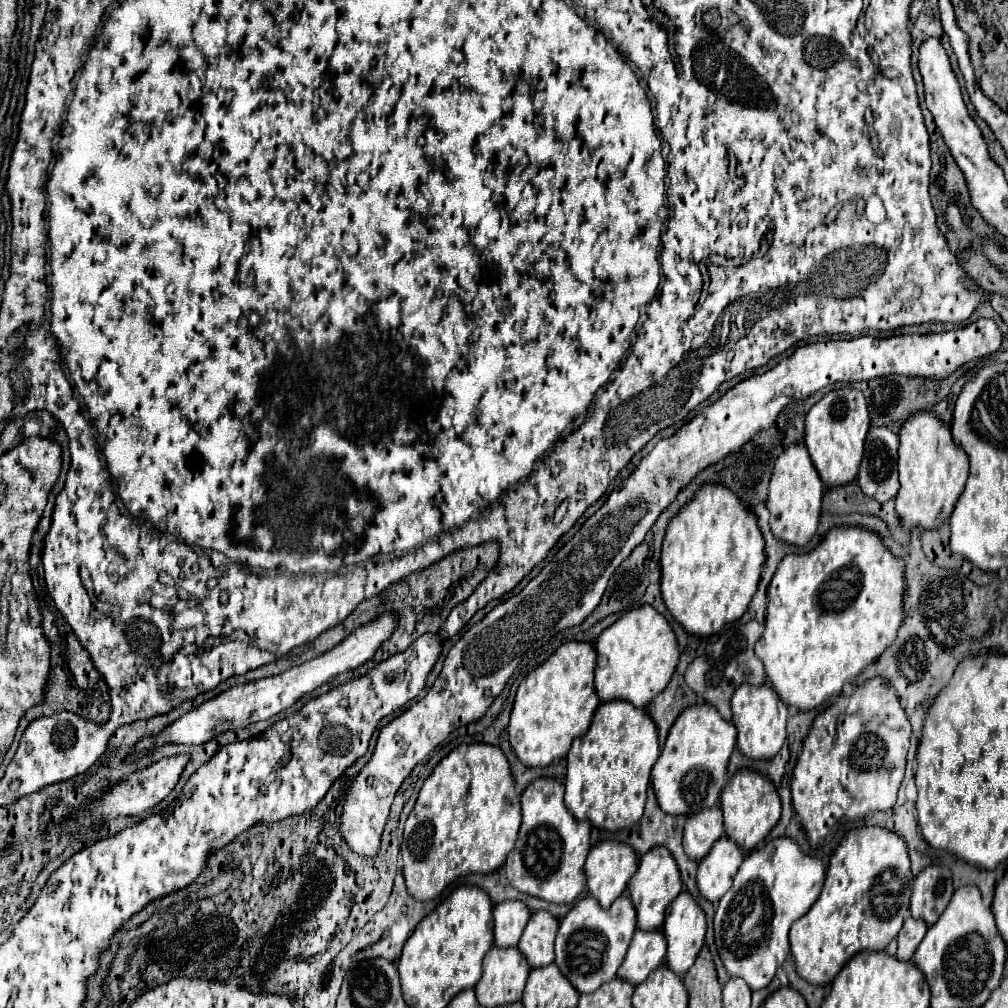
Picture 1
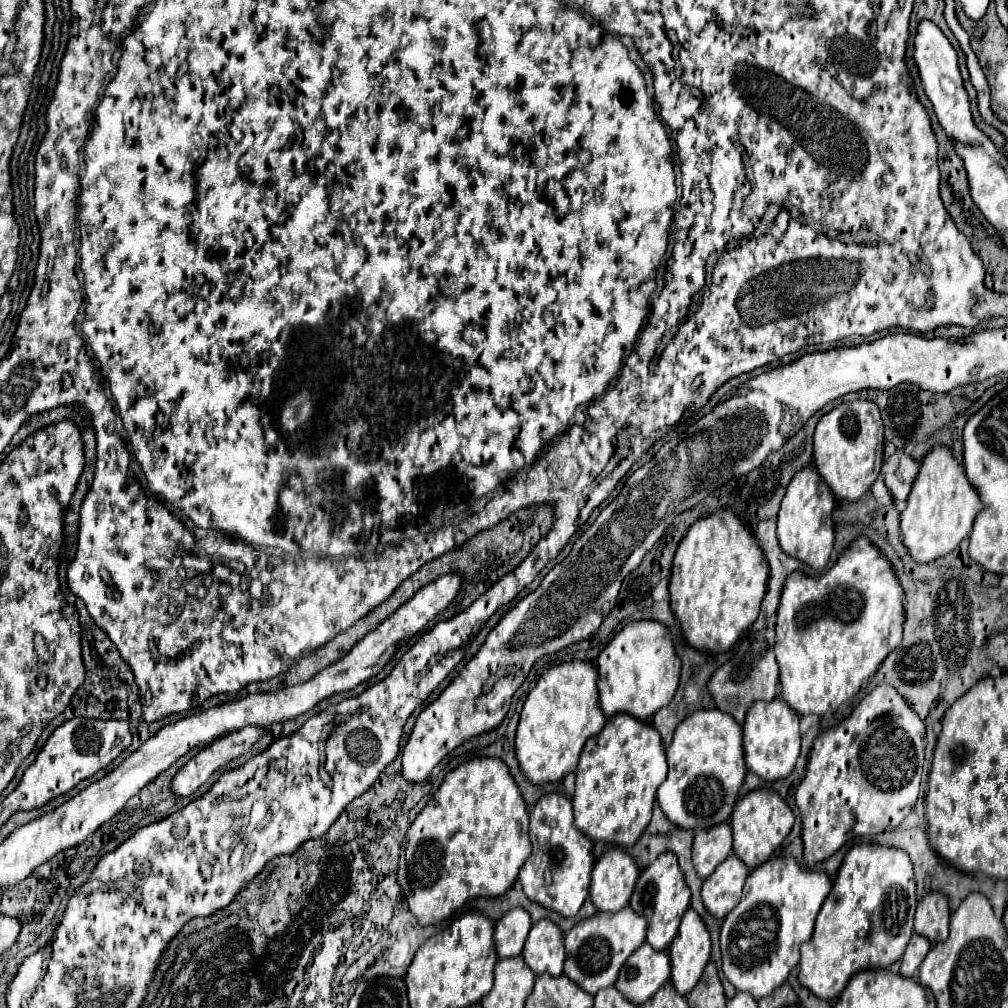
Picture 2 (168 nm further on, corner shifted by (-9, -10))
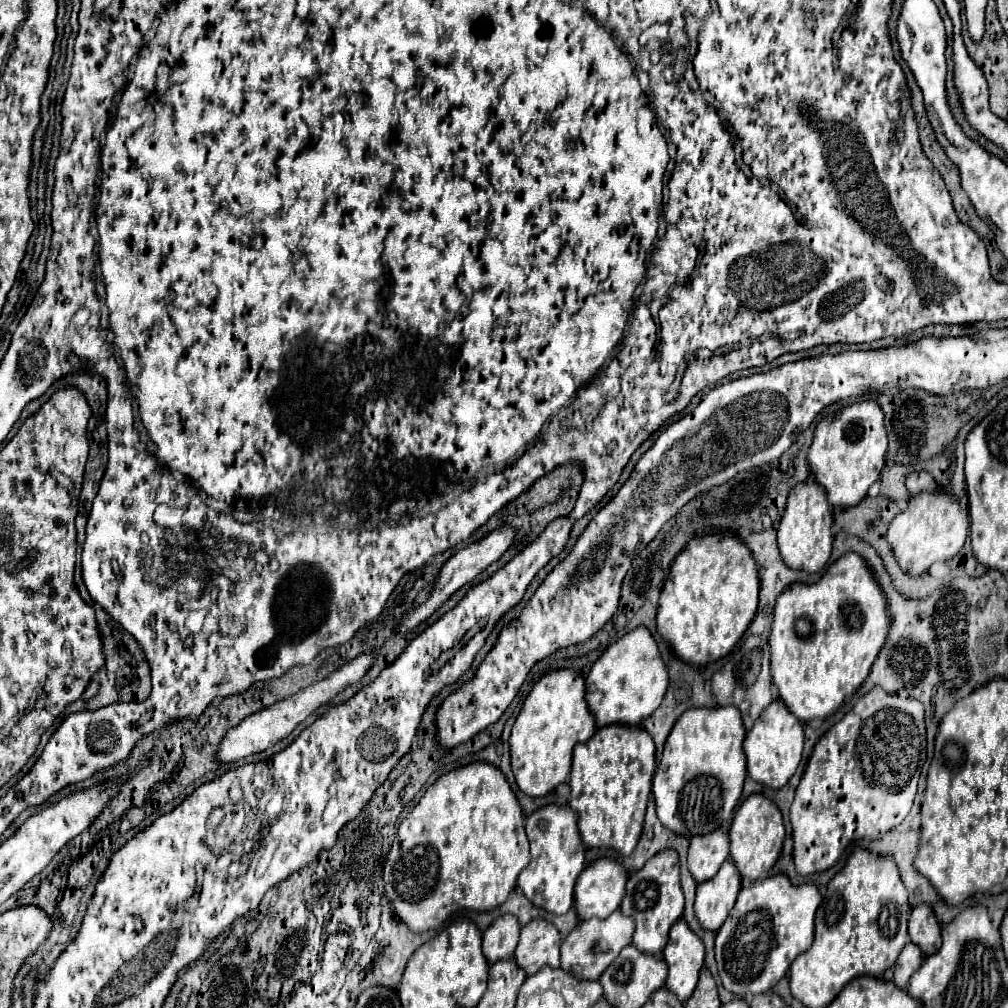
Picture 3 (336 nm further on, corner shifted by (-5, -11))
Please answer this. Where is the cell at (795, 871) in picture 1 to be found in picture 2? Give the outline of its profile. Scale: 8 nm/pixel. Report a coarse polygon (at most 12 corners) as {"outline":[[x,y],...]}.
{"outline":[[793,856],[749,874],[721,928],[723,974],[787,980],[831,882]]}

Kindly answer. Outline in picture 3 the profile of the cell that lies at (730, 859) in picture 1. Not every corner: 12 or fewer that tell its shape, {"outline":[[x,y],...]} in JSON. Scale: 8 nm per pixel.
{"outline":[[731,859],[697,885],[695,915],[717,931],[733,909],[741,873]]}

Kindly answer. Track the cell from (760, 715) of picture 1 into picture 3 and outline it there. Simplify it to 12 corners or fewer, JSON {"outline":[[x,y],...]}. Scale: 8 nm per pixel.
{"outline":[[781,701],[743,741],[747,773],[779,789],[803,753],[803,723]]}

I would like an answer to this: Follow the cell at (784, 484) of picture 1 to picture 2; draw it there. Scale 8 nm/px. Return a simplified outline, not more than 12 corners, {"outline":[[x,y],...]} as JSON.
{"outline":[[813,466],[793,476],[777,516],[781,550],[825,568],[835,498]]}

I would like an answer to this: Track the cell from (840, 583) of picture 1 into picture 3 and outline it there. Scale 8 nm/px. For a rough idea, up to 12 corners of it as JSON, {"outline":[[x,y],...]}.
{"outline":[[857,553],[775,603],[771,681],[809,723],[867,679],[887,599]]}

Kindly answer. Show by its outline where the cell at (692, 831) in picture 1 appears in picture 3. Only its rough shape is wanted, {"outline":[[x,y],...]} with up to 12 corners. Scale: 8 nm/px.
{"outline":[[719,827],[691,837],[689,871],[711,879],[729,857],[729,837]]}

